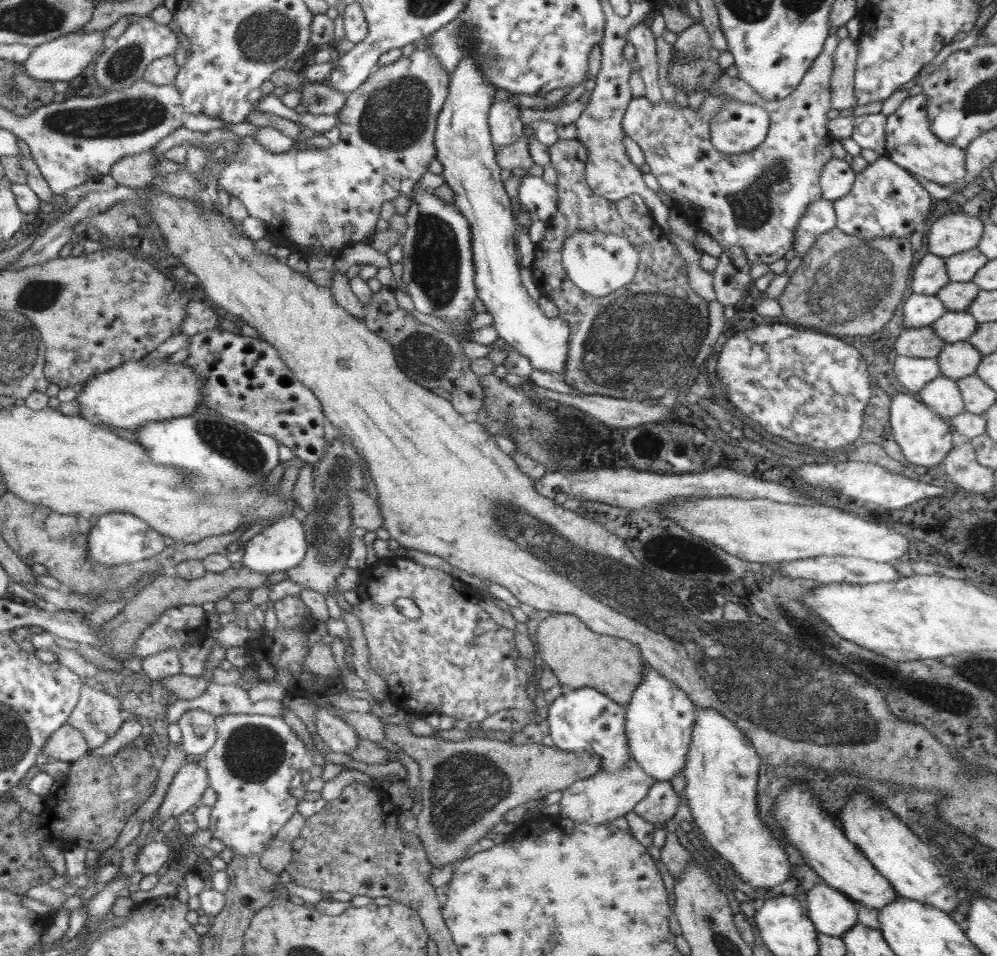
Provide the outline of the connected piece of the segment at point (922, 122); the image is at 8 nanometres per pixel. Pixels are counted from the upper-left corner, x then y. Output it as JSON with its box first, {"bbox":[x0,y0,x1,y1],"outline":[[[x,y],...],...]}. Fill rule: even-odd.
{"bbox":[884,94,968,185],"outline":[[[924,94],[910,95],[893,114],[887,116],[884,128],[886,155],[892,162],[906,168],[918,178],[944,185],[962,182],[968,176],[965,149],[944,144],[930,132],[926,103]]]}

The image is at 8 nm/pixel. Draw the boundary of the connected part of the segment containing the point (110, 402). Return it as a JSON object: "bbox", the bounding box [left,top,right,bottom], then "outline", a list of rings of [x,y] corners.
{"bbox":[76,355,203,433],"outline":[[[153,355],[150,360],[124,362],[109,372],[93,376],[83,389],[76,396],[80,417],[92,424],[108,424],[134,433],[149,420],[192,415],[201,406],[203,384],[192,368],[182,363],[168,364]]]}

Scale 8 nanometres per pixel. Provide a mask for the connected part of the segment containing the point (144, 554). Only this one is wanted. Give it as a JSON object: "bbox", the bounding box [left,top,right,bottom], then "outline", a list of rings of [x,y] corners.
{"bbox":[87,512,175,565],"outline":[[[109,512],[98,517],[88,533],[87,557],[91,562],[110,565],[137,565],[142,560],[160,554],[164,548],[174,544],[175,538],[156,532],[147,522],[130,512]]]}

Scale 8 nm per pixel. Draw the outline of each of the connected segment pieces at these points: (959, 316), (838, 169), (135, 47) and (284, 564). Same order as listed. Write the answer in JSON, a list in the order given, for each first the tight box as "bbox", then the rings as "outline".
[{"bbox":[930,311,979,343],"outline":[[[946,311],[930,326],[944,343],[968,341],[976,332],[979,322],[967,311]]]},{"bbox":[819,157,857,201],"outline":[[[832,157],[820,173],[819,183],[823,192],[822,199],[835,201],[847,196],[856,175],[857,173],[852,170],[850,163],[844,159]]]},{"bbox":[94,16,178,90],"outline":[[[149,16],[128,25],[126,31],[116,40],[108,43],[95,60],[94,78],[99,86],[108,90],[124,90],[136,80],[143,78],[146,67],[157,58],[174,54],[178,48],[176,31],[172,26],[158,24]]]},{"bbox":[241,517,307,572],"outline":[[[283,517],[242,544],[245,547],[241,563],[254,572],[284,572],[298,566],[307,551],[304,525],[295,517]]]}]

